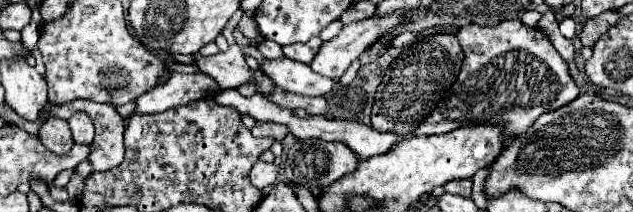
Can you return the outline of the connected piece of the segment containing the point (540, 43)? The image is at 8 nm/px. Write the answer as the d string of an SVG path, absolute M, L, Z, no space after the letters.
M505 20L491 28L467 24L457 32L465 60L457 82L445 92L437 108L413 130L413 136L445 134L461 126L495 124L509 136L523 134L543 112L557 110L579 96L569 68L547 36L527 28L521 20Z

